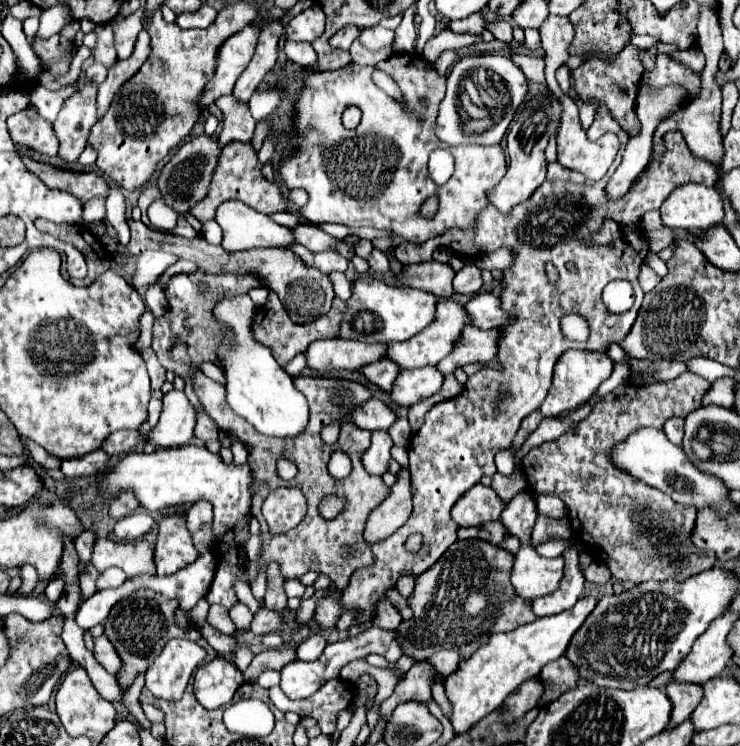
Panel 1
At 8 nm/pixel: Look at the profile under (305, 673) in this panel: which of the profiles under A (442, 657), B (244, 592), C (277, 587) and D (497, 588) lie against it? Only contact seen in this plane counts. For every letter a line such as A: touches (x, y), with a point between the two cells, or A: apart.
A: apart
B: apart
C: apart
D: touches (400, 642)

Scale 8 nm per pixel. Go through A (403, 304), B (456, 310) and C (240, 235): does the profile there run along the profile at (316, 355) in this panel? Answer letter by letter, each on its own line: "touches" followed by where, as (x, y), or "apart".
A: touches (362, 341)
B: touches (387, 350)
C: apart

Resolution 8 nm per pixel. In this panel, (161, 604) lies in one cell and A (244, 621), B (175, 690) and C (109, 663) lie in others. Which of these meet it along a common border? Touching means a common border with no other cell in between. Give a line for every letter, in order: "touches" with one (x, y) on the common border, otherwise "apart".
A: apart
B: touches (182, 638)
C: touches (117, 652)

